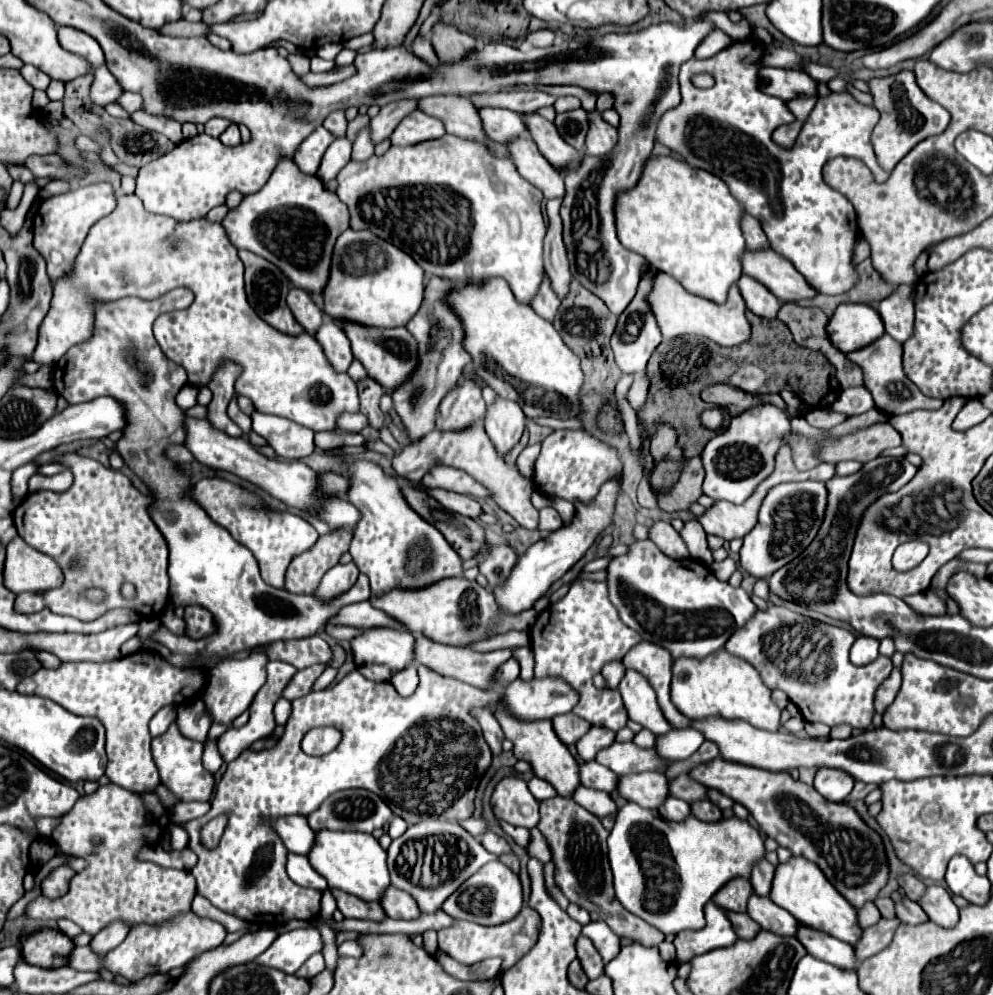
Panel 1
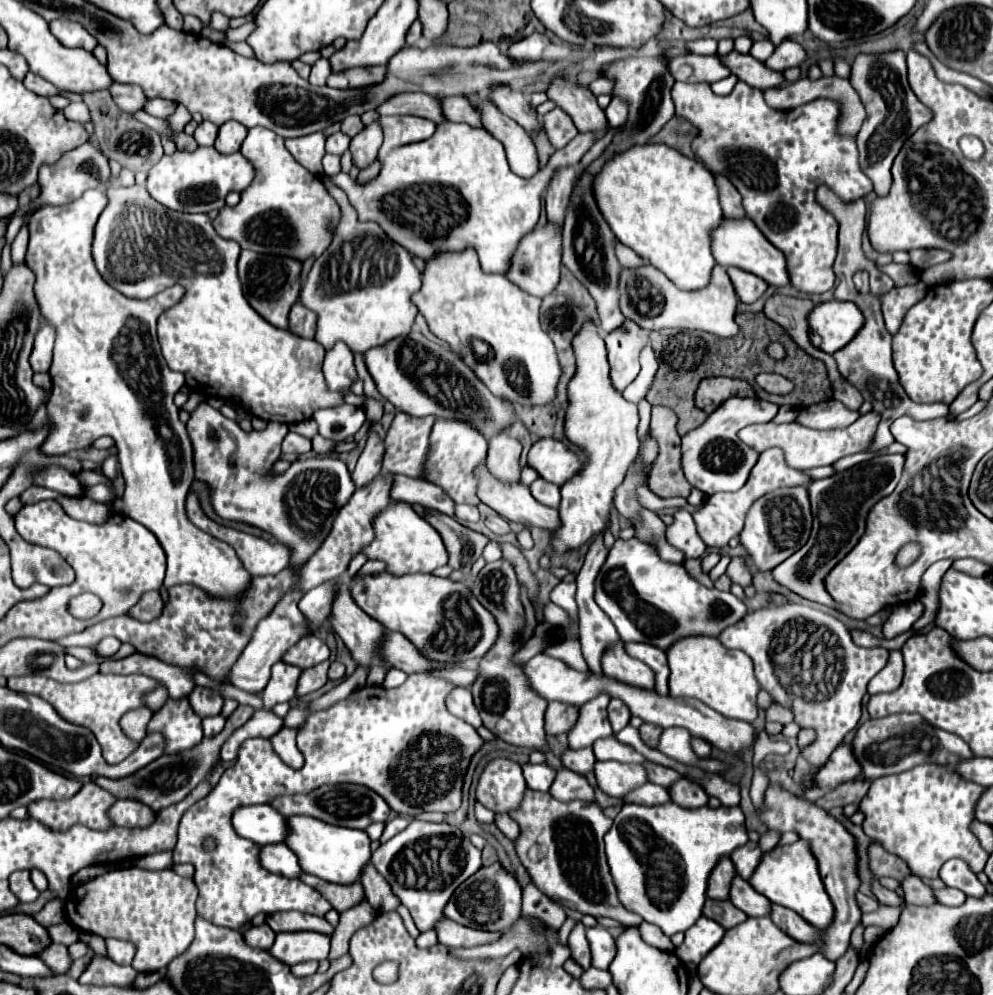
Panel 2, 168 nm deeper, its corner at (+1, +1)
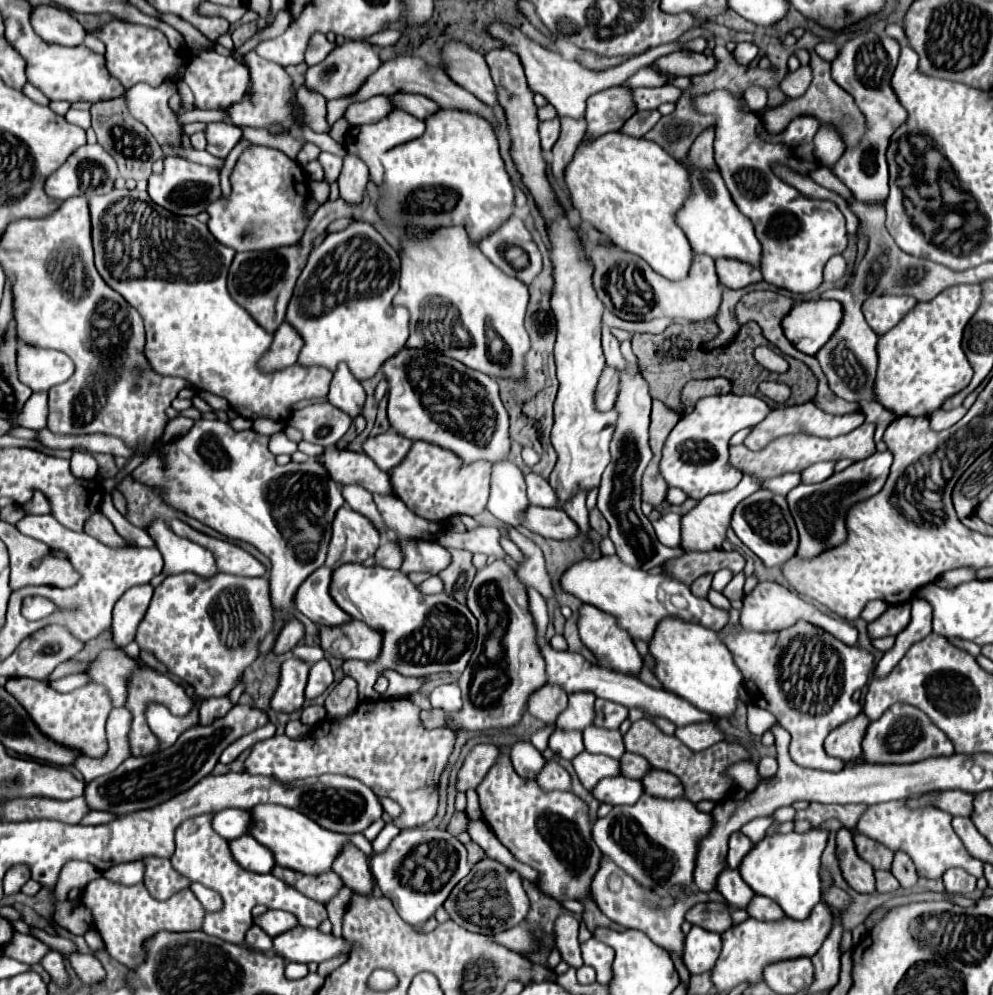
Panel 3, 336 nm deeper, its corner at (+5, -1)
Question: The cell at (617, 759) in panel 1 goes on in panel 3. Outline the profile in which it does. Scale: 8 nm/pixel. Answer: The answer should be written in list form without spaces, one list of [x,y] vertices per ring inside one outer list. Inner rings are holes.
[[[590,725],[590,729],[584,729],[582,735],[584,735],[584,747],[590,753],[602,753],[612,759],[620,759],[622,753],[626,751],[620,731],[610,731]]]

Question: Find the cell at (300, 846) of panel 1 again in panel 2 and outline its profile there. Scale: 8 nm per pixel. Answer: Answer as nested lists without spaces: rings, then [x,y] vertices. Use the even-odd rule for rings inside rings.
[[[248,805],[234,811],[232,825],[240,837],[246,837],[258,845],[284,843],[290,833],[288,819],[274,811],[272,805]]]

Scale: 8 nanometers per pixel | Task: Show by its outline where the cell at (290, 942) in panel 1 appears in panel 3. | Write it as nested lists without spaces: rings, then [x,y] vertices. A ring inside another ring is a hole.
[[[296,925],[294,929],[274,937],[274,951],[286,961],[322,963],[338,955],[350,955],[352,943],[348,943],[344,937],[324,935],[318,929]]]

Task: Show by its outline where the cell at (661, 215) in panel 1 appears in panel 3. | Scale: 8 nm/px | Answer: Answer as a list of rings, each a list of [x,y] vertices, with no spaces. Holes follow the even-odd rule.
[[[606,133],[590,145],[578,145],[570,165],[564,169],[564,181],[570,191],[572,205],[578,209],[582,221],[588,221],[600,233],[610,237],[614,245],[642,257],[656,273],[678,281],[688,275],[692,263],[692,247],[680,227],[674,223],[674,213],[682,207],[690,193],[688,171],[662,147],[644,137],[636,139],[626,133]]]

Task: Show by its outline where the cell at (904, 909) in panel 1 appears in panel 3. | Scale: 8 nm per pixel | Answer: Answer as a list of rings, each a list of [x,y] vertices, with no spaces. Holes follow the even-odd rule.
[[[842,827],[836,833],[836,857],[840,863],[842,877],[846,883],[858,893],[872,893],[874,891],[874,869],[862,861],[854,849],[852,833]]]

